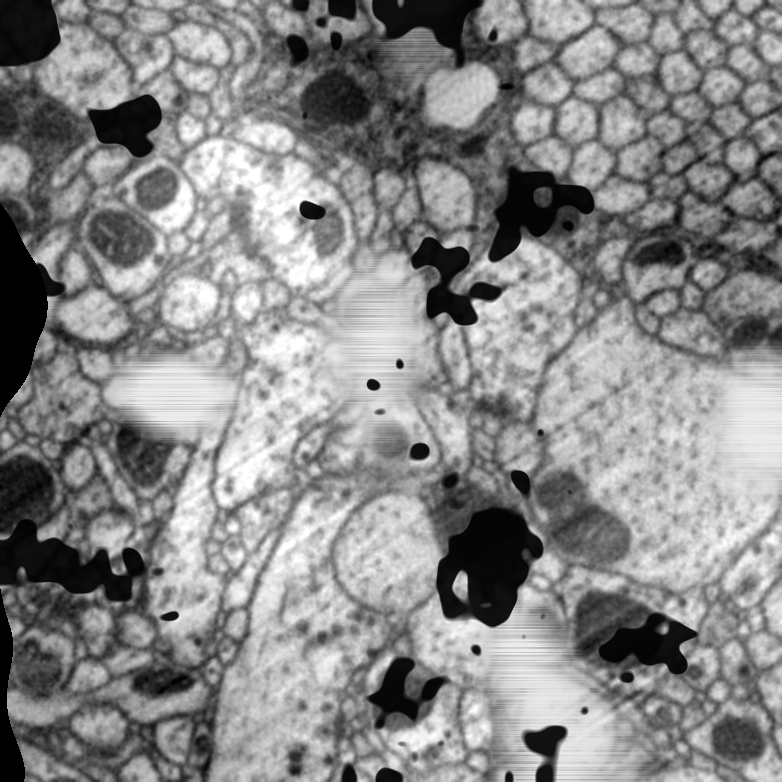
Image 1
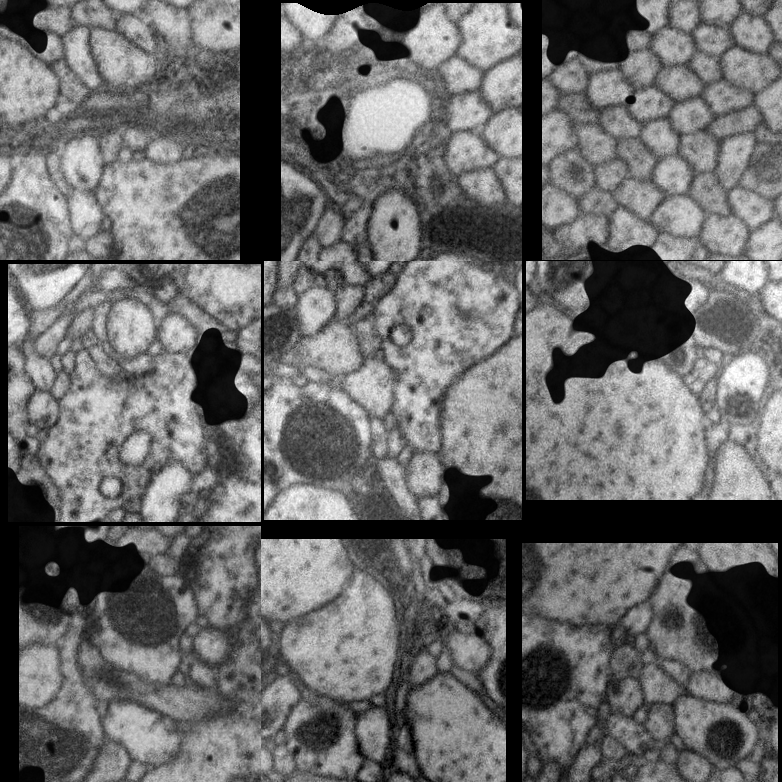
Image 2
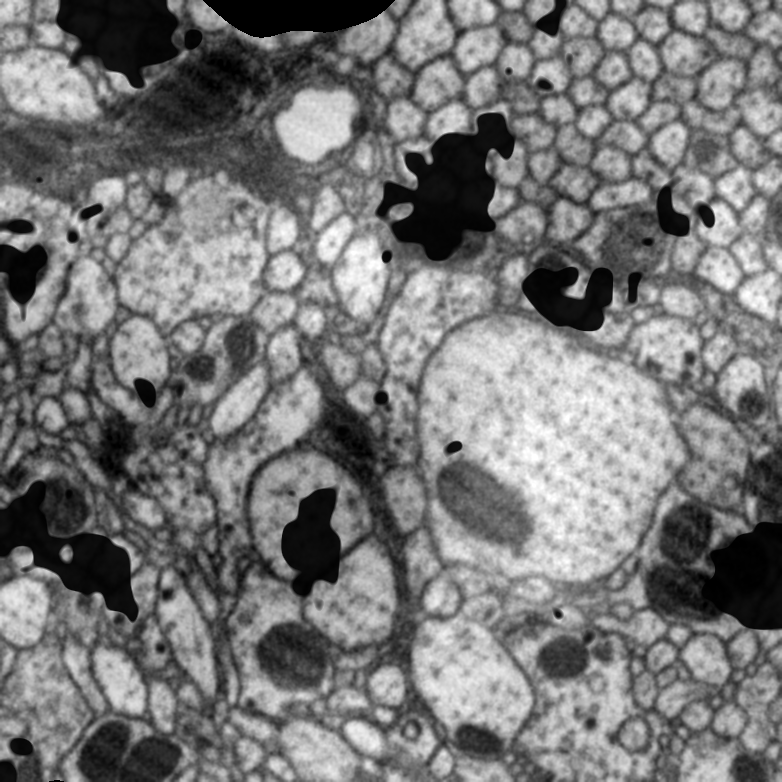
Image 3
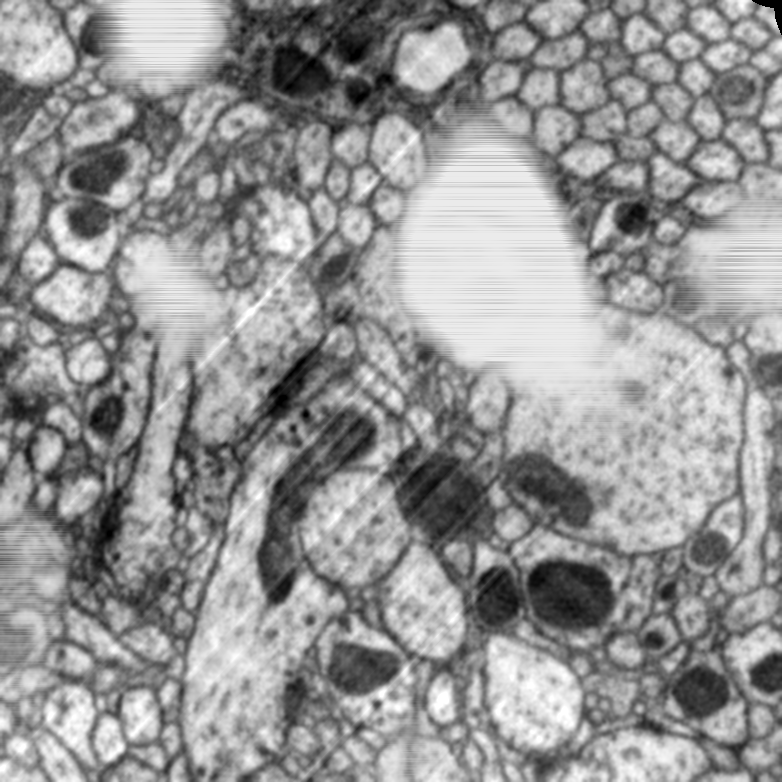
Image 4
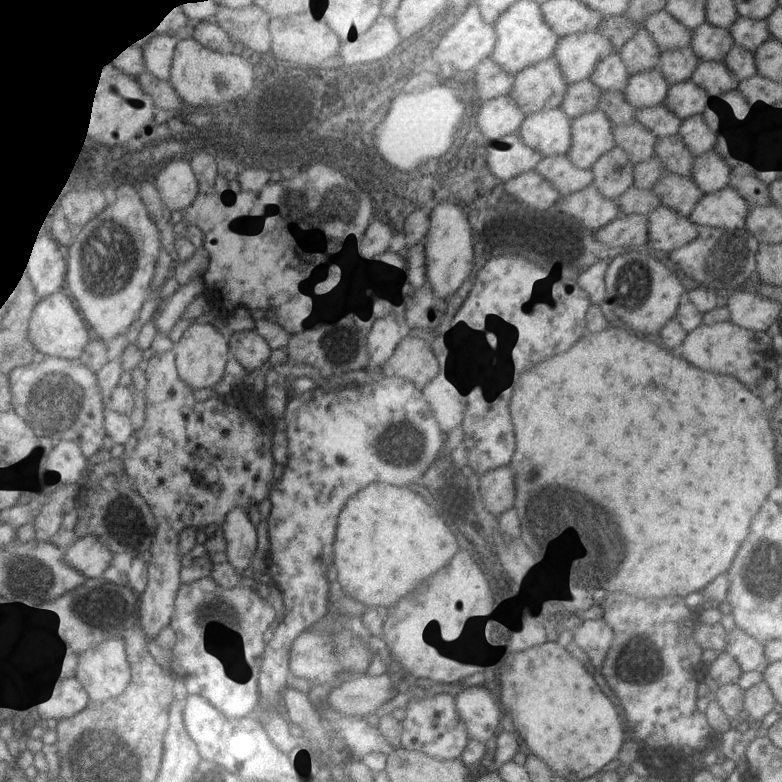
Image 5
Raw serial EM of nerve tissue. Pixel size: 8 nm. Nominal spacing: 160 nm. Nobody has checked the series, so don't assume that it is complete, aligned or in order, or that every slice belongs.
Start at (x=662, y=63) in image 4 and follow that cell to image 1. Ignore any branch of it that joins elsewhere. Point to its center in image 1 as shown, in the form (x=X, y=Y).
(x=690, y=107)

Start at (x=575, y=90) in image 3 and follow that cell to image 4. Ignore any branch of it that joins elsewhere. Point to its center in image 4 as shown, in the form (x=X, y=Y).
(x=683, y=46)

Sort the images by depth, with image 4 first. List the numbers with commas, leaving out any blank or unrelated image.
4, 1, 2, 5, 3

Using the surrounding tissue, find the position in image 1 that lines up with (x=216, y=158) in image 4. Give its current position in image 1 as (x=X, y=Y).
(x=265, y=183)

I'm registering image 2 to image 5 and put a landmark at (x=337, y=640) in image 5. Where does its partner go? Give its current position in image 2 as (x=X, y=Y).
(x=260, y=641)

